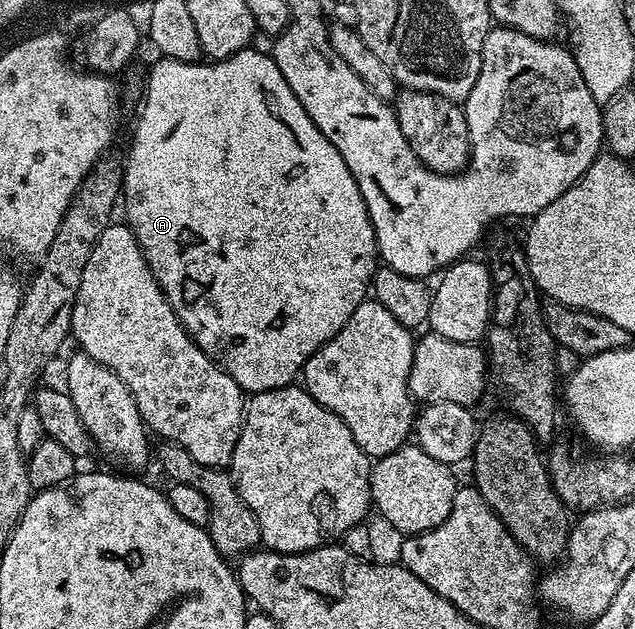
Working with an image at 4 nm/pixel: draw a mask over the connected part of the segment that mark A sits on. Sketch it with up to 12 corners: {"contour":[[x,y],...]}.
{"contour":[[271,53],[165,58],[121,199],[184,330],[293,385],[371,291]]}

